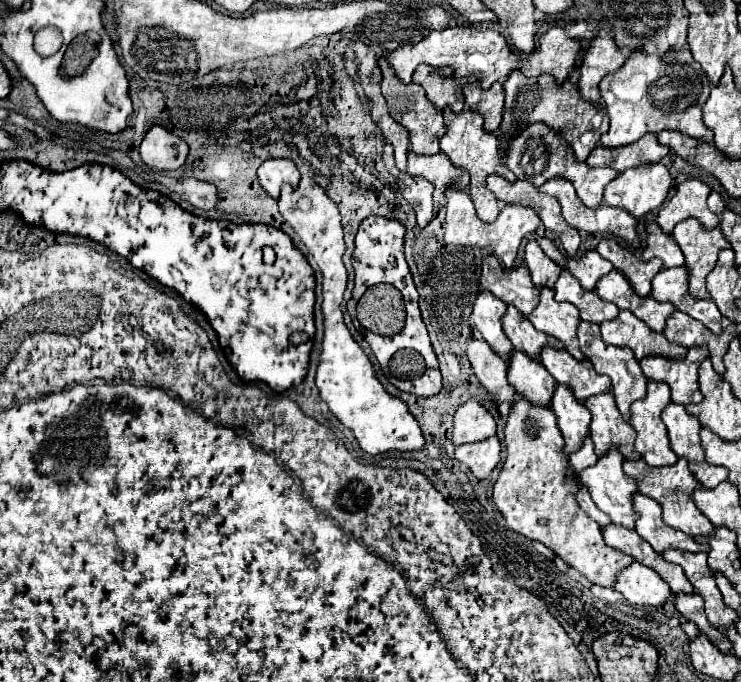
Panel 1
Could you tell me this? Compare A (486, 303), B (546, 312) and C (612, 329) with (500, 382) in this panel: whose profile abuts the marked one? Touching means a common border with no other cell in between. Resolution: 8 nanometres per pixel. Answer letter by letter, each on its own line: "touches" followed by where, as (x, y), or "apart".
A: touches (492, 348)
B: apart
C: apart

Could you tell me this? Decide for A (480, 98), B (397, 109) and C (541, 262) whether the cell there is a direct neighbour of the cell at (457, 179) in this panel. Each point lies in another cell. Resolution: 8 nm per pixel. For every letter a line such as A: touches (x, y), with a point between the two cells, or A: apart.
A: apart
B: touches (424, 154)
C: apart

